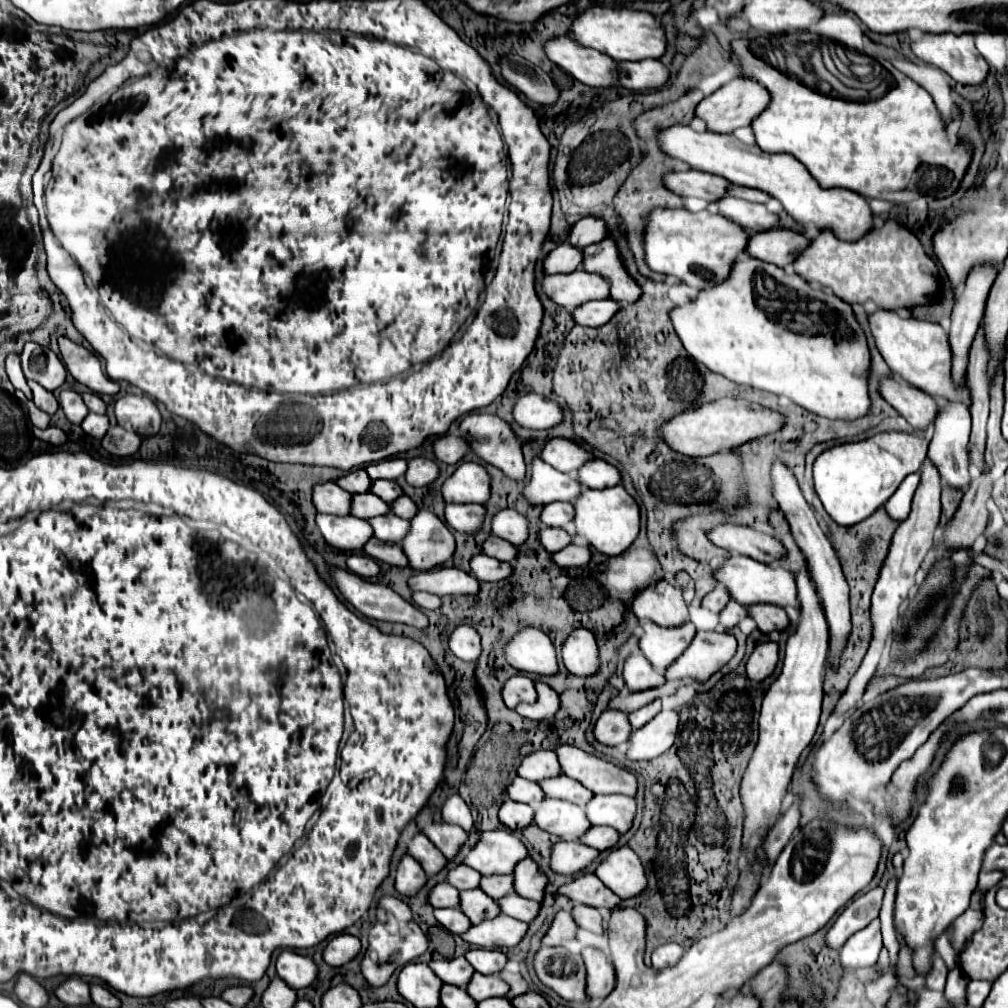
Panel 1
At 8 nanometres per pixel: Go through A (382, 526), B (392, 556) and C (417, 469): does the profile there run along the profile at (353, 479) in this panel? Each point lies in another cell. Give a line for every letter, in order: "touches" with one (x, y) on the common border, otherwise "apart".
A: apart
B: apart
C: apart

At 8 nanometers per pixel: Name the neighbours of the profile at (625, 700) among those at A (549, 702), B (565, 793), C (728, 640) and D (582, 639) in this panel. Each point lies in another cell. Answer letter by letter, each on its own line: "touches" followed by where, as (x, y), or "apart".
A: apart
B: apart
C: touches (673, 681)
D: apart

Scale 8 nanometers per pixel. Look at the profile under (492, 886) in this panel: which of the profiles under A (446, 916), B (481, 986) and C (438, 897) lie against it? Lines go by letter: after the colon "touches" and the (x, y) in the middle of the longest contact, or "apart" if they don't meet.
A: apart
B: apart
C: apart

